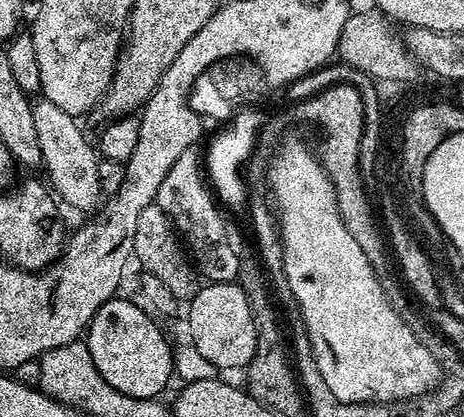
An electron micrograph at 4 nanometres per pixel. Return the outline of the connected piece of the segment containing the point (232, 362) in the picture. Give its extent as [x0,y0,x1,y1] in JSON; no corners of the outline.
[188,282,257,370]

